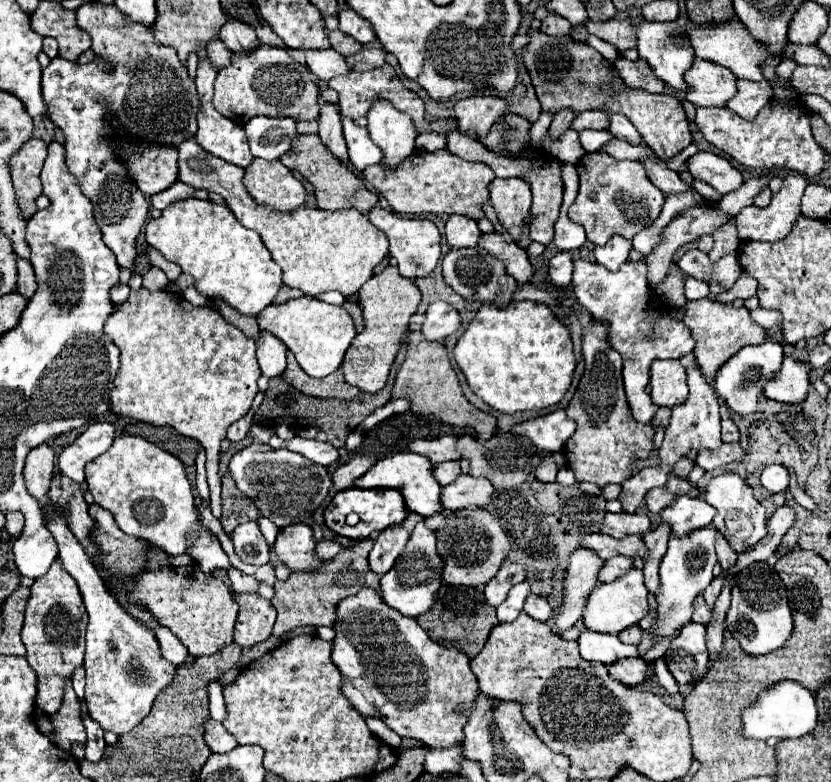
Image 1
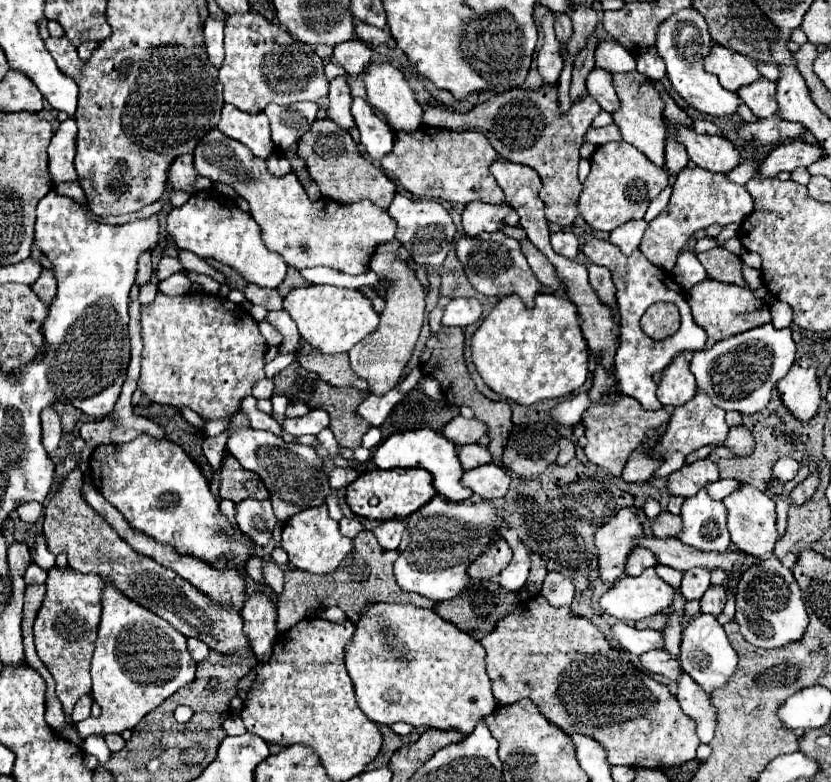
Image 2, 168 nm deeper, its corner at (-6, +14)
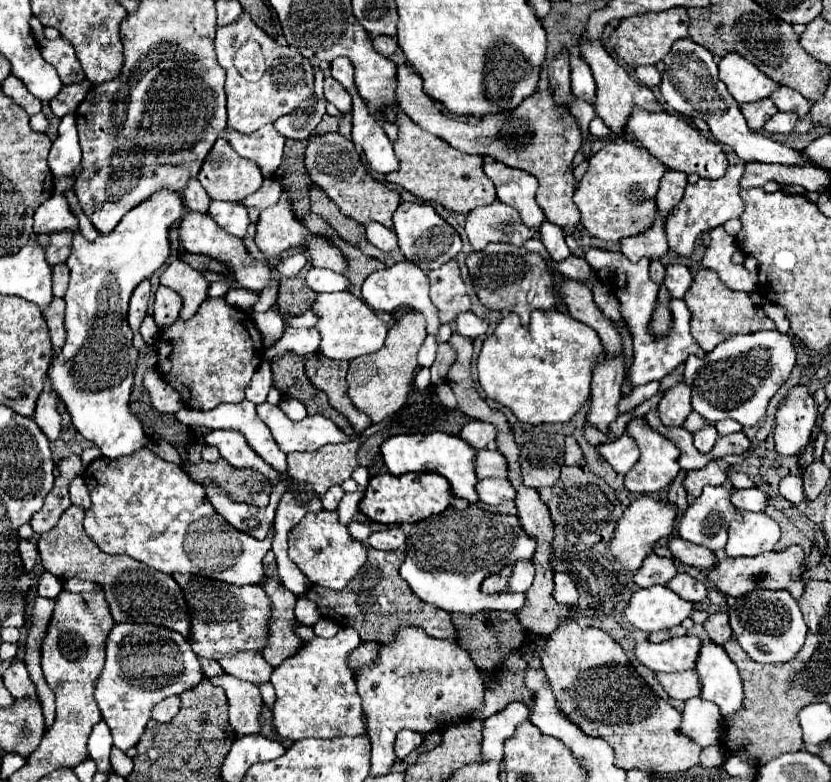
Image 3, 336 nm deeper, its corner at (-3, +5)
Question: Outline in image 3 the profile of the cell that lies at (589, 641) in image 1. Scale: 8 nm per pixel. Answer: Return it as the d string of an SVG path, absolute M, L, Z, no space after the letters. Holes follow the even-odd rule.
M684 635L672 637L662 643L642 641L636 643L636 659L652 671L684 671L694 669L694 659L698 655L702 639Z

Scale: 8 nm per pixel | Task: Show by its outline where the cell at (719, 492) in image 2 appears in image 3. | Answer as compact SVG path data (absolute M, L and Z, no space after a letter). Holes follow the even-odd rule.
M734 489L730 493L730 503L738 509L748 511L764 511L766 509L766 495L760 489Z

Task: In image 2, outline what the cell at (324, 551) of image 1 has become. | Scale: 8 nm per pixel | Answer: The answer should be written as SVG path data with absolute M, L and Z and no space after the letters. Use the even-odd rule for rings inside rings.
M343 518L339 524L341 524L341 534L345 534L347 538L355 538L363 530L359 518Z

